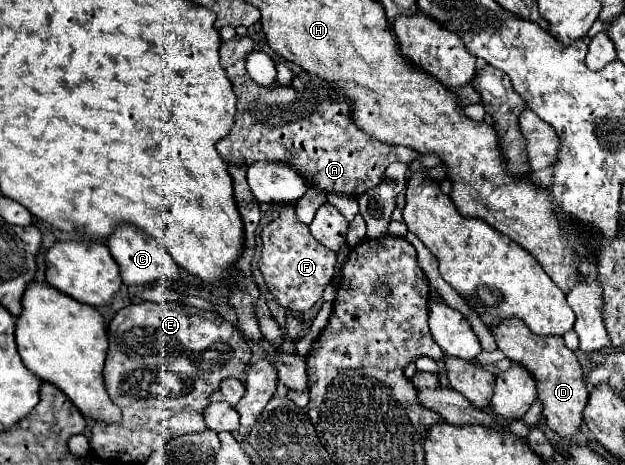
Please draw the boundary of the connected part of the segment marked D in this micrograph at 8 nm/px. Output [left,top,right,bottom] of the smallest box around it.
[490,317,588,435]

